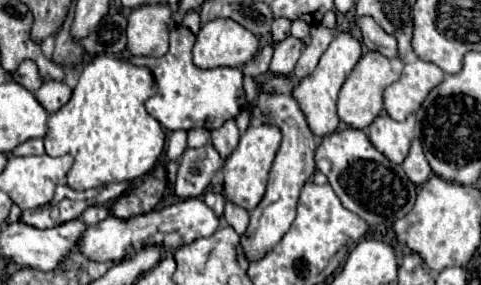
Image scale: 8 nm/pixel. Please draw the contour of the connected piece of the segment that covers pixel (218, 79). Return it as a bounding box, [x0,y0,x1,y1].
[131,24,245,130]

